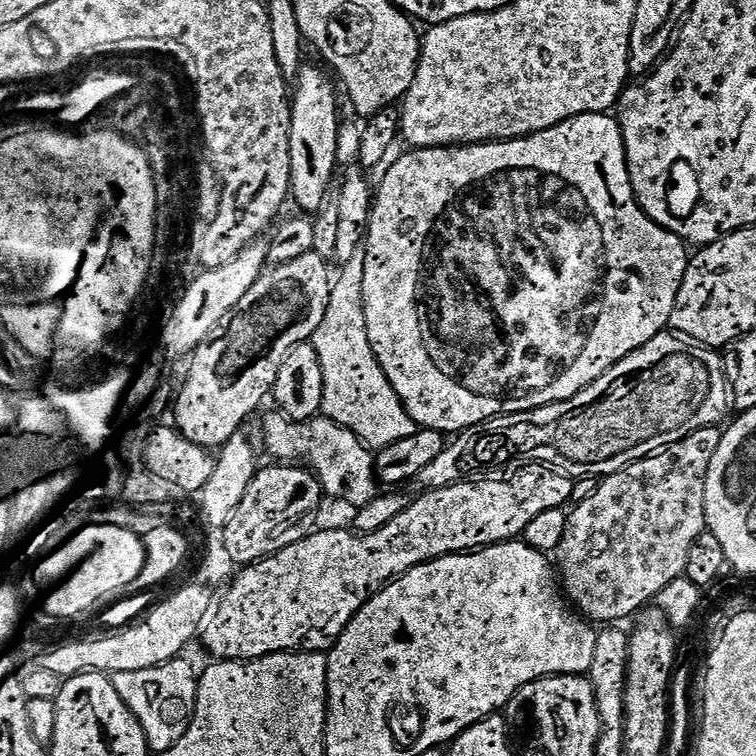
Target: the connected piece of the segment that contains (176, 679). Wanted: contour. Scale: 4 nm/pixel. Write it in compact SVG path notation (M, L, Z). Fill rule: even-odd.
M177 658L169 664L159 664L150 670L114 672L110 679L114 690L118 690L118 698L126 702L142 726L146 742L153 753L163 754L170 750L184 737L186 730L190 730L192 719L196 717L200 682L197 669L192 669L184 658Z

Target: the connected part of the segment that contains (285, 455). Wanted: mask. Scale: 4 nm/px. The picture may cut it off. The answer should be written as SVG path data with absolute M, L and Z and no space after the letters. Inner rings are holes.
M283 414L275 415L264 424L264 444L273 461L309 464L316 471L321 484L319 487L325 493L328 491L340 500L349 500L355 506L363 506L374 499L378 492L376 466L373 453L364 441L327 418L297 422Z

